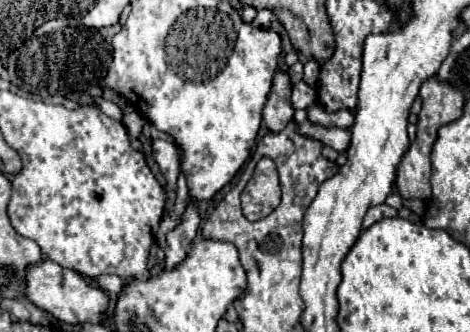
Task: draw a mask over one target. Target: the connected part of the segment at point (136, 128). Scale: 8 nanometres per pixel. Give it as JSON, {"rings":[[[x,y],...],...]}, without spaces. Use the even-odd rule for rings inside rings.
{"rings":[[[132,111],[132,113],[124,115],[122,123],[126,125],[128,135],[130,135],[132,139],[136,139],[136,137],[142,133],[142,127],[144,127],[144,123],[146,123],[146,117],[144,117],[142,113],[138,113],[138,111]]]}

